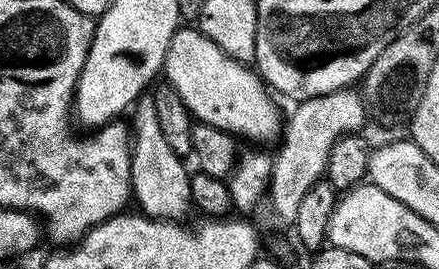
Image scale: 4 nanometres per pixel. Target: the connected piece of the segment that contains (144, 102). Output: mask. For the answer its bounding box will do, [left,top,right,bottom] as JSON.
[130,93,193,221]

